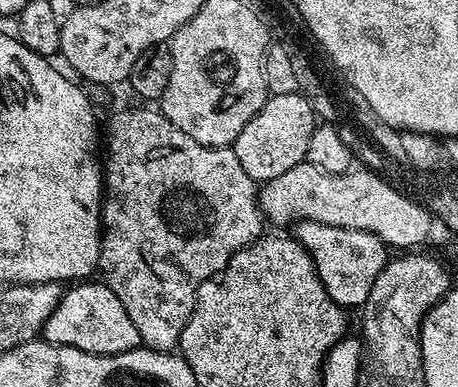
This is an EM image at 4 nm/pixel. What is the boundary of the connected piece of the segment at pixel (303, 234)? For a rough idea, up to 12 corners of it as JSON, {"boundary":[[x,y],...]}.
{"boundary":[[298,222],[329,299],[362,307],[389,246],[376,233]]}

